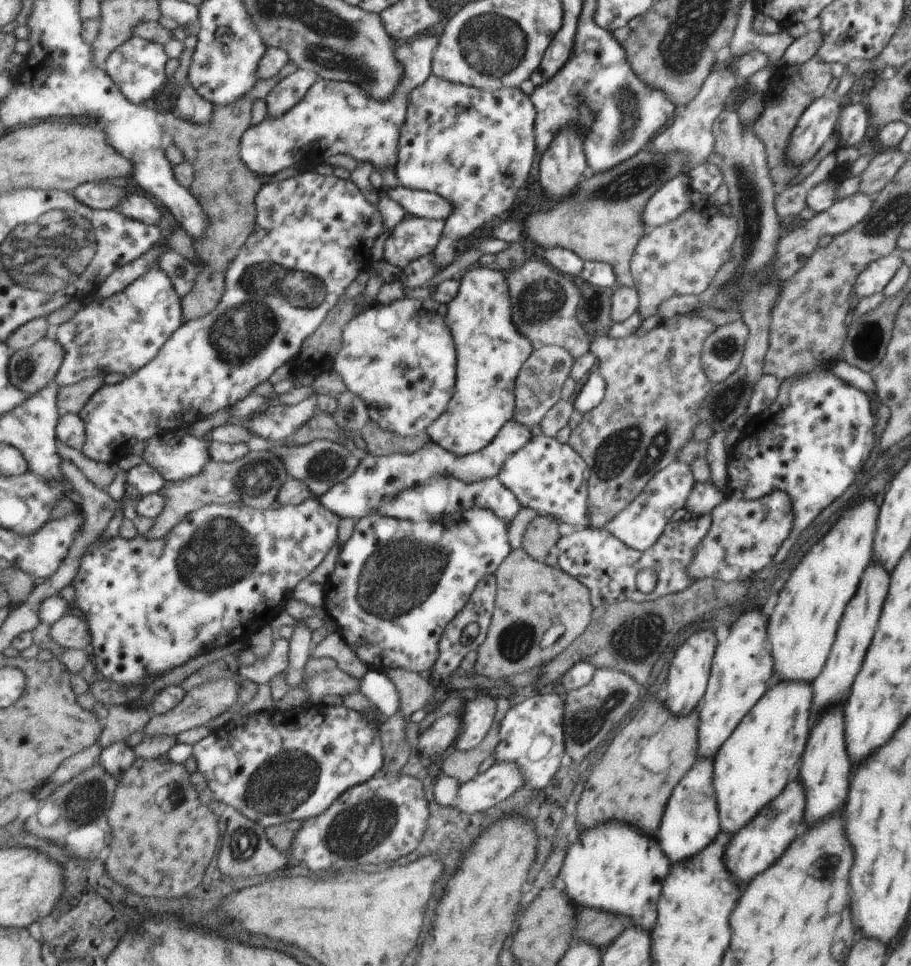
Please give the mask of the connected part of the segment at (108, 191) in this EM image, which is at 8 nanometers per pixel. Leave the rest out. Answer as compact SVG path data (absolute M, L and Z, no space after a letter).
M109 182L87 183L75 188L75 192L71 192L71 194L91 208L109 210L115 209L124 199L126 195L124 187L122 182L113 182L113 184L109 184Z

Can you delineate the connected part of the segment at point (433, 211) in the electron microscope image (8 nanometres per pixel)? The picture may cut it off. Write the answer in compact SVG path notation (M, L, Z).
M399 185L388 192L388 196L410 215L447 220L452 213L452 204L438 194L418 191Z

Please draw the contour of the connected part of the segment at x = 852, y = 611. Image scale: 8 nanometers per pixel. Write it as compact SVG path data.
M869 564L869 572L865 572L865 580L861 580L861 588L857 588L857 596L853 596L853 604L845 608L845 620L841 620L841 632L837 632L837 644L833 644L833 656L829 656L829 664L825 664L825 672L813 680L813 718L825 710L825 706L835 704L837 700L845 698L849 692L849 686L861 666L863 654L871 642L871 636L875 632L879 610L885 600L887 592L887 574L880 564Z

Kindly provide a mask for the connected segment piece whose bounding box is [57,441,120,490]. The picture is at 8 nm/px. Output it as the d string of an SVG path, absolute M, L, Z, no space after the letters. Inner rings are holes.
M58 441L57 446L62 458L65 461L74 462L96 487L107 490L109 484L115 480L115 476L120 472L117 463L109 464L91 460L79 449L73 448L61 441Z

